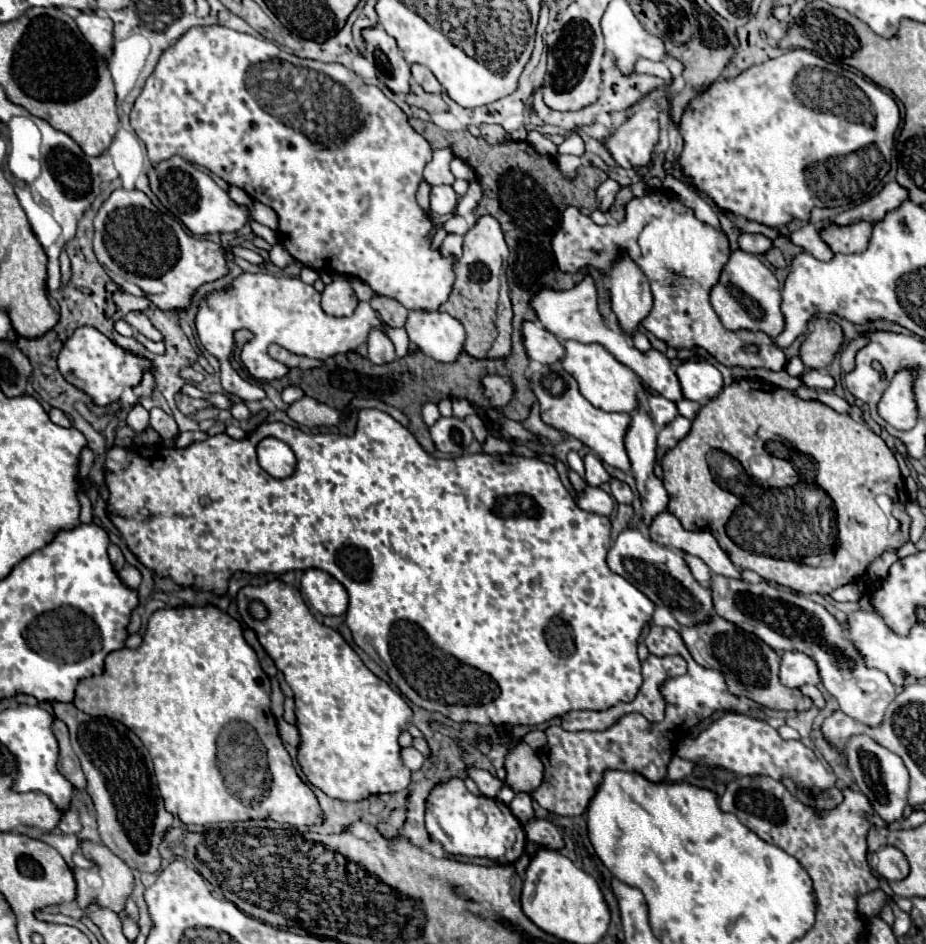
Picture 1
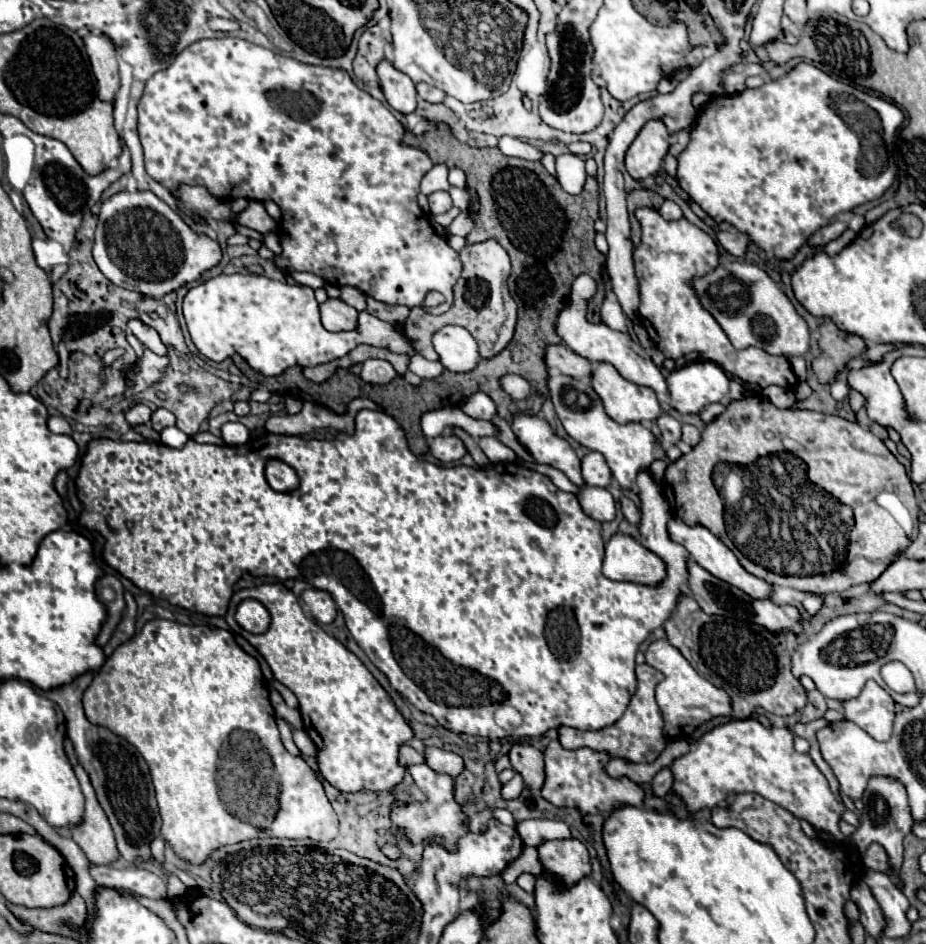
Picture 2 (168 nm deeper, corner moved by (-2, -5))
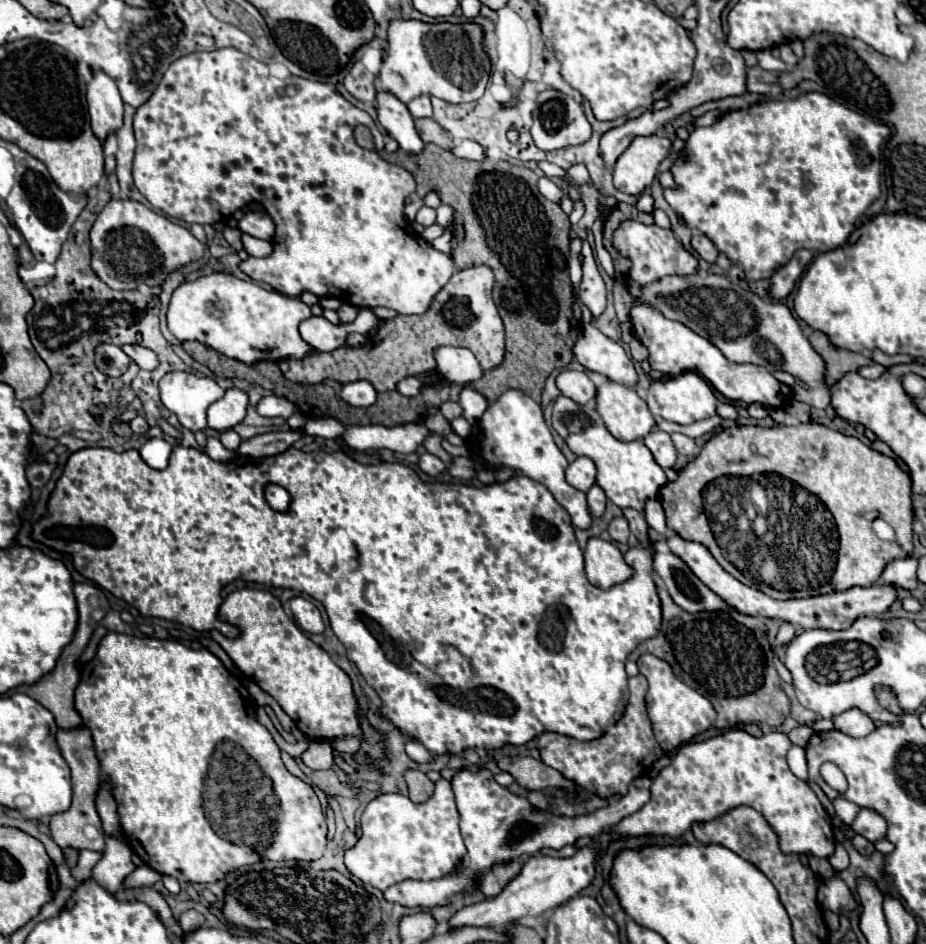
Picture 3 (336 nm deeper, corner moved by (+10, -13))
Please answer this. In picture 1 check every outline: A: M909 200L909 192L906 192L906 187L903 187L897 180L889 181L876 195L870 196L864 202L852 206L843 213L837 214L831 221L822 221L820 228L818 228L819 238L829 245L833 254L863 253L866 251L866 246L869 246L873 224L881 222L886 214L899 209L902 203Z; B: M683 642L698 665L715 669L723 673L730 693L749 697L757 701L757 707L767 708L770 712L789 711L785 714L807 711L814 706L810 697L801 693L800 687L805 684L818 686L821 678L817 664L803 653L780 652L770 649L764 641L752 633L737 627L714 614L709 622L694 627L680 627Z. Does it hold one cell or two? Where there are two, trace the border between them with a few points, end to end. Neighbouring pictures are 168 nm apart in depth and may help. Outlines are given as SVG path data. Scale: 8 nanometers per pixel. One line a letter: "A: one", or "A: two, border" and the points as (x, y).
A: two, border (872, 224), (867, 220), (859, 220), (848, 224), (830, 222), (821, 225)
B: two, border (779, 653), (779, 681), (784, 686), (799, 688)

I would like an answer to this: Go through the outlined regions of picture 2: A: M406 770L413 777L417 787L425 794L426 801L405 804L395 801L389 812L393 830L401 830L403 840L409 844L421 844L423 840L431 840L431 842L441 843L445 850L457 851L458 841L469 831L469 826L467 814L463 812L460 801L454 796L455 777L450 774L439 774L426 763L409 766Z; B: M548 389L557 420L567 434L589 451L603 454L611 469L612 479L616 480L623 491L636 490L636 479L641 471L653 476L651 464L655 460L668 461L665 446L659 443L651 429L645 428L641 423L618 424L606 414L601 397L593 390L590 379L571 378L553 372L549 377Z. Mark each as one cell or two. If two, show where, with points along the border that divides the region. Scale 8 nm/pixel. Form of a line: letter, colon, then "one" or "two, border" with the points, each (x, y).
A: one
B: one

